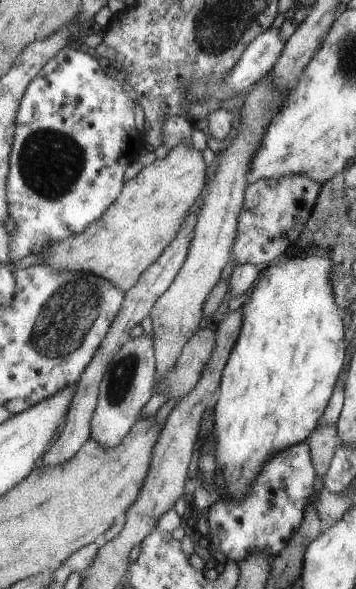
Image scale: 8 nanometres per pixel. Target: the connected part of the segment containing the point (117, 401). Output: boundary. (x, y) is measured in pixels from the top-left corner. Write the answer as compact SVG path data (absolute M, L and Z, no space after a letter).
M144 333L142 336L131 337L116 352L112 362L102 374L99 386L97 407L91 420L90 439L106 448L118 446L124 436L132 430L136 419L140 417L142 408L152 398L155 387L156 358L153 336Z

